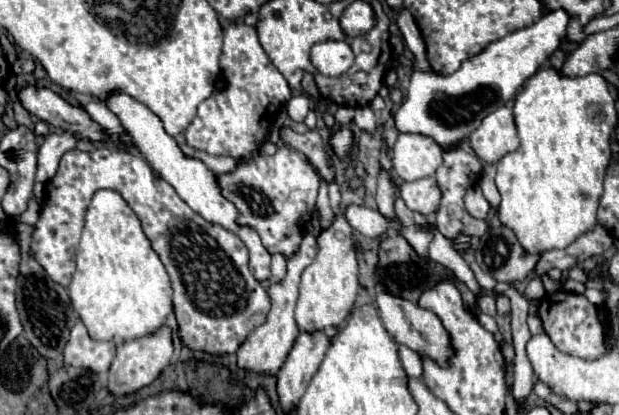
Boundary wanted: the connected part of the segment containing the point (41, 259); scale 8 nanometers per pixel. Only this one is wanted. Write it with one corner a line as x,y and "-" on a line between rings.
97,145
95,151
71,149
61,157
57,175
45,183
45,201
31,243
35,261
53,281
63,287
69,285
75,271
83,215
97,189
119,191
141,219
145,235
171,277
173,307
179,325
177,335
183,343
191,349
217,355
235,353
241,341
265,321
265,313
269,311
269,295
249,271
249,255
243,241
191,211
175,189
153,173
143,157
119,145

